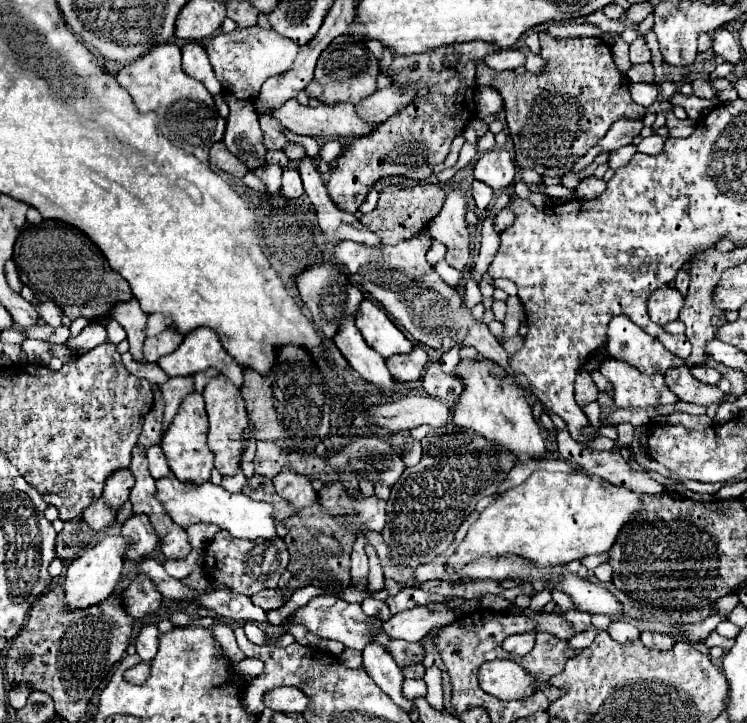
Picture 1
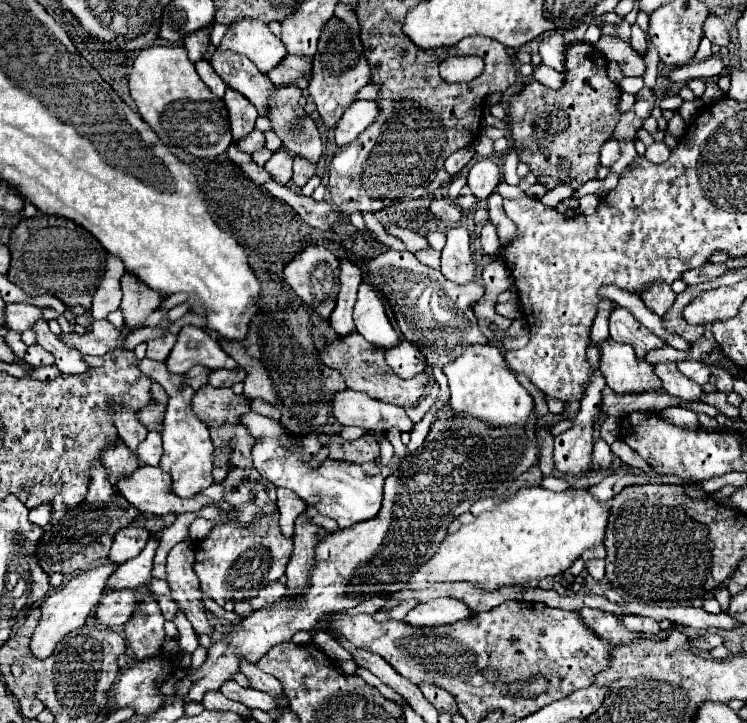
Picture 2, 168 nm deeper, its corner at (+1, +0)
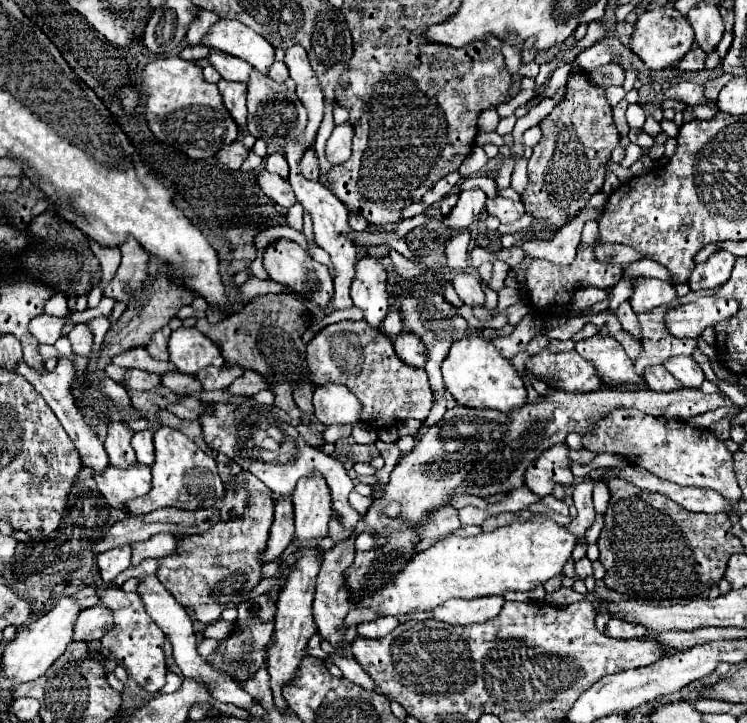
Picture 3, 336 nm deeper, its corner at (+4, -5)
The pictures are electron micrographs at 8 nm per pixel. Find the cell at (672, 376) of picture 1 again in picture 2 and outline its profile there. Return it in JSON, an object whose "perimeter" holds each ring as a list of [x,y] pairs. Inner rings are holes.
{"perimeter":[[[675,362],[655,364],[655,374],[661,378],[663,390],[667,394],[675,396],[675,398],[681,398],[681,400],[699,400],[699,396],[703,396],[701,386],[695,384],[693,380],[689,380],[687,376],[683,376]]]}

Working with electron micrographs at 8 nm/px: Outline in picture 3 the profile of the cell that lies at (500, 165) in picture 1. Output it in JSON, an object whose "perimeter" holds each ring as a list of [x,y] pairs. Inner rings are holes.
{"perimeter":[[[476,189],[476,191],[460,191],[460,199],[456,207],[450,211],[450,215],[444,217],[444,227],[448,231],[464,231],[468,229],[480,211],[484,209],[486,203],[486,193]]]}

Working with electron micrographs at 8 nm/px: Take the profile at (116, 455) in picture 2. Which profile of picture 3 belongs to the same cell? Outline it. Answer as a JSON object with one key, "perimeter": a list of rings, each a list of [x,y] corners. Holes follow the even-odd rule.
{"perimeter":[[[120,421],[108,423],[108,435],[106,435],[104,447],[106,447],[106,453],[108,453],[110,465],[130,467],[136,461],[134,449],[130,445],[132,435],[134,435],[134,431],[128,429],[128,425],[120,425]]]}

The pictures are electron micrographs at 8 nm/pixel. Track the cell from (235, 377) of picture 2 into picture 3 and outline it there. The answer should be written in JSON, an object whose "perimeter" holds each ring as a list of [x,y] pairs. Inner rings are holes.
{"perimeter":[[[246,369],[244,375],[238,377],[238,379],[228,387],[228,391],[230,391],[232,395],[246,395],[246,397],[252,397],[252,395],[256,395],[256,393],[268,389],[268,387],[270,387],[268,381],[264,381],[264,377],[260,377],[260,373]]]}

